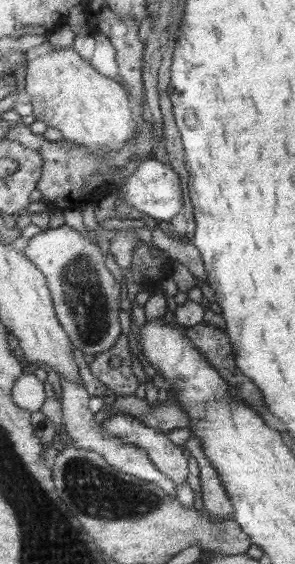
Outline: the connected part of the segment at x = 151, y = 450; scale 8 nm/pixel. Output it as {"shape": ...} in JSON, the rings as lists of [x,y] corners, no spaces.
{"shape":[[[116,414],[105,418],[100,428],[119,441],[140,447],[156,469],[169,478],[175,486],[185,483],[187,462],[181,456],[181,448],[171,444],[165,438],[165,433],[161,434],[154,428],[144,426],[139,419],[127,414]]]}

